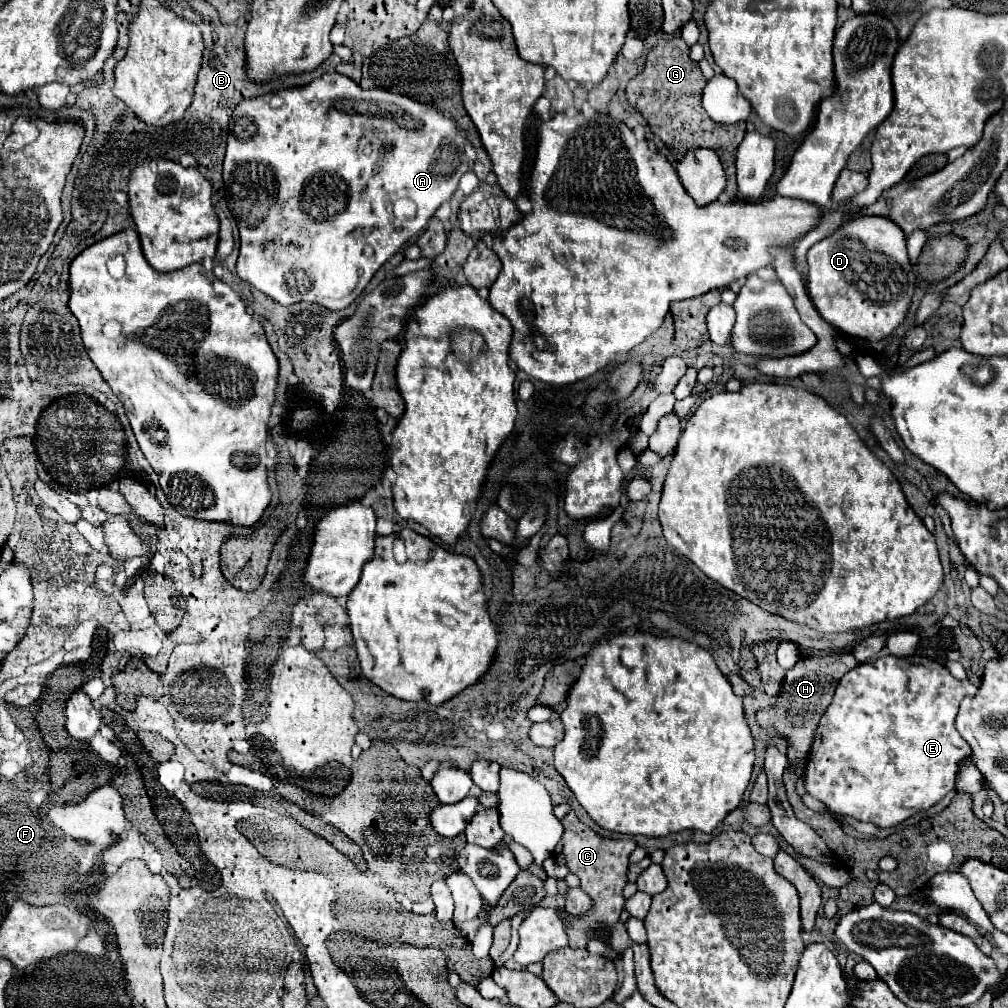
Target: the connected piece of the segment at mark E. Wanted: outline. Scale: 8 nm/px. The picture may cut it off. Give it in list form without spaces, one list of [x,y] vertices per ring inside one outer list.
[[[883,656],[877,658],[871,664],[859,664],[857,668],[853,668],[851,672],[847,672],[835,690],[833,702],[831,706],[827,706],[825,714],[819,720],[817,732],[815,732],[815,740],[807,758],[807,770],[805,770],[805,788],[807,792],[821,800],[831,812],[835,814],[843,814],[843,816],[853,816],[861,822],[871,822],[879,828],[891,828],[901,824],[903,820],[907,820],[909,816],[921,812],[921,810],[929,810],[933,804],[937,804],[941,798],[945,798],[945,794],[949,794],[951,790],[955,790],[955,780],[959,774],[959,766],[963,760],[971,758],[971,746],[959,736],[957,728],[955,728],[955,716],[959,710],[959,704],[963,700],[963,696],[975,696],[975,692],[979,692],[979,688],[975,684],[971,684],[969,680],[957,680],[951,676],[951,672],[935,662],[935,660],[927,660],[927,658],[917,658],[917,656],[907,656],[907,658],[897,658],[897,656]]]

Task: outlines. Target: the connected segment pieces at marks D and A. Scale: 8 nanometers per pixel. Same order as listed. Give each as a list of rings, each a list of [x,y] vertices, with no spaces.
[[[879,216],[853,218],[811,246],[807,264],[809,298],[823,320],[839,332],[865,340],[881,340],[905,320],[915,280],[907,258],[905,234],[891,220]]]
[[[327,72],[321,78],[315,78],[311,84],[301,88],[289,88],[277,94],[265,94],[261,98],[241,102],[235,108],[229,122],[227,154],[223,162],[225,198],[241,232],[237,274],[245,282],[255,286],[259,292],[271,296],[275,302],[285,306],[295,302],[315,302],[333,312],[347,308],[365,290],[373,274],[391,256],[395,256],[409,240],[415,240],[419,234],[423,234],[435,210],[455,194],[461,176],[469,170],[465,144],[467,140],[465,136],[461,136],[457,122],[451,116],[439,112],[437,108],[429,104],[421,104],[409,96],[383,90],[383,88],[371,88],[371,90],[361,88],[357,82],[337,72]]]

